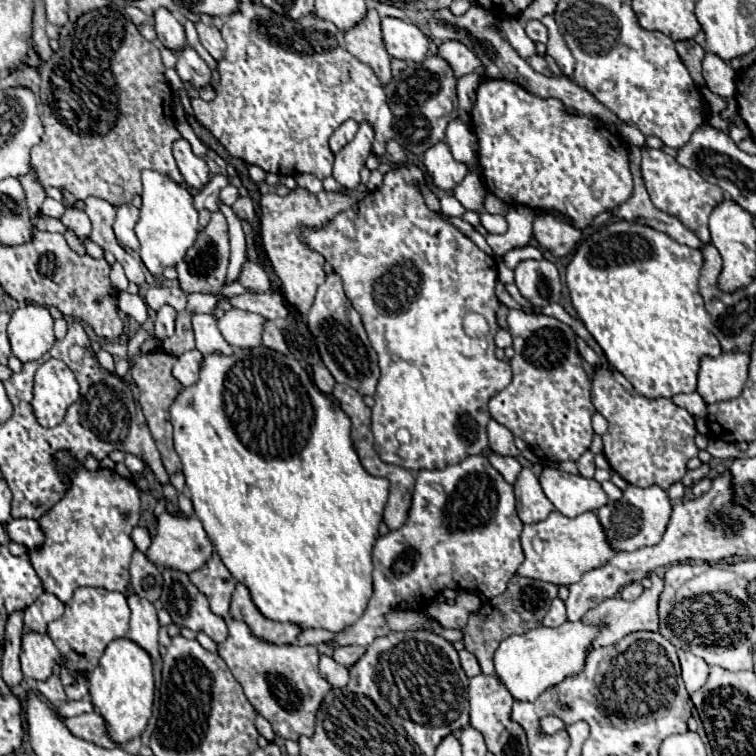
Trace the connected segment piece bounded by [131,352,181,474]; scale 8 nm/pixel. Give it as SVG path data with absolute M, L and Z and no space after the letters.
M151 352L151 354L139 354L133 358L133 366L131 366L131 376L137 384L137 388L141 390L141 408L143 408L143 414L147 418L147 424L149 424L149 430L157 442L157 448L161 452L161 460L163 460L163 466L169 474L177 472L181 468L181 460L173 448L173 434L171 434L171 420L169 420L169 406L173 404L175 396L179 394L181 390L181 384L173 378L171 374L171 368L173 368L173 362L175 358L169 356L167 352Z

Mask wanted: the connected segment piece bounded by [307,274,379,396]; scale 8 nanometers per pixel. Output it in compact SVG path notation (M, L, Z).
M329 274L325 284L319 286L317 298L311 306L311 312L307 316L309 330L313 332L323 364L329 368L333 378L341 384L351 386L361 396L373 396L375 386L379 380L379 366L377 366L377 354L369 344L369 338L365 334L365 328L361 324L359 314L353 310L349 298L343 292L341 278L337 274Z

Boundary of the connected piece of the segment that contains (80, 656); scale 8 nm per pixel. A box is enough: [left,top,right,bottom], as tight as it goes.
[47,588,131,686]

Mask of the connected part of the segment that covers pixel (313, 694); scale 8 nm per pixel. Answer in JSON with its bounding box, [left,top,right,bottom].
[217,618,331,740]

